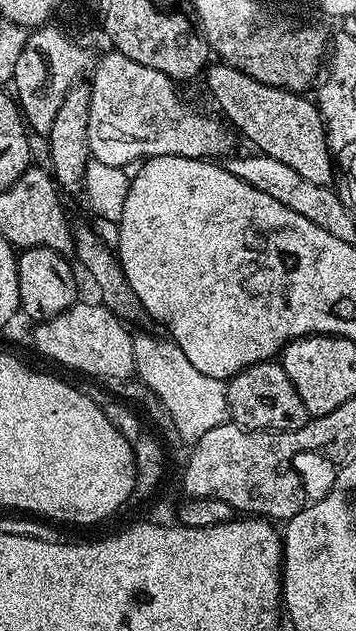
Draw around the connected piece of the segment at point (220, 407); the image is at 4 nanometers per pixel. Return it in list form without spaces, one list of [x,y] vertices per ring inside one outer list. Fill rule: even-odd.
[[[150,333],[137,334],[134,337],[134,371],[137,380],[142,380],[154,392],[153,400],[166,410],[183,442],[193,443],[208,435],[212,427],[227,424],[230,408],[226,398],[226,381],[212,379],[212,375],[196,371],[196,367],[188,363],[188,355],[180,351],[176,342],[162,337],[153,337]]]

